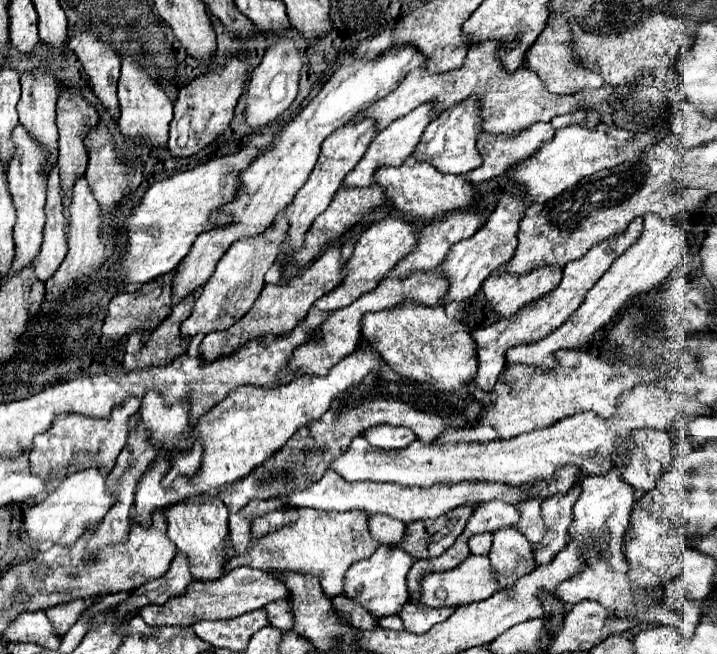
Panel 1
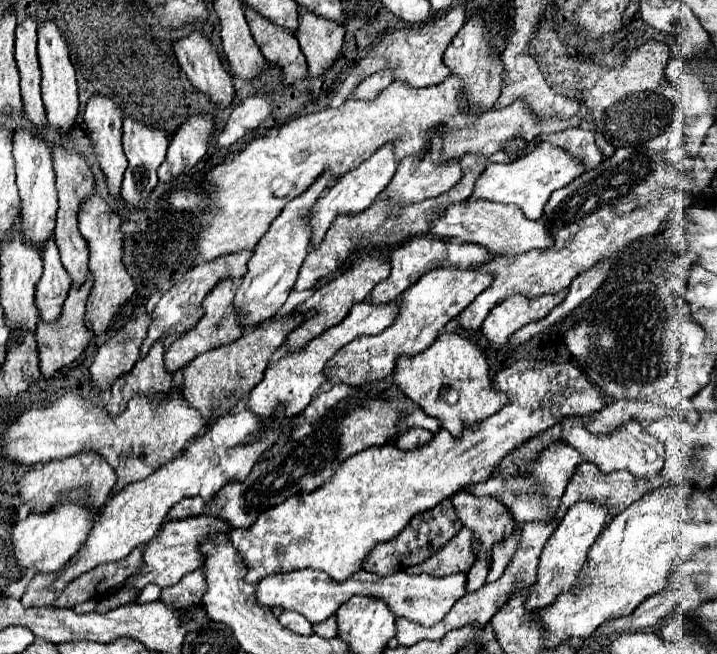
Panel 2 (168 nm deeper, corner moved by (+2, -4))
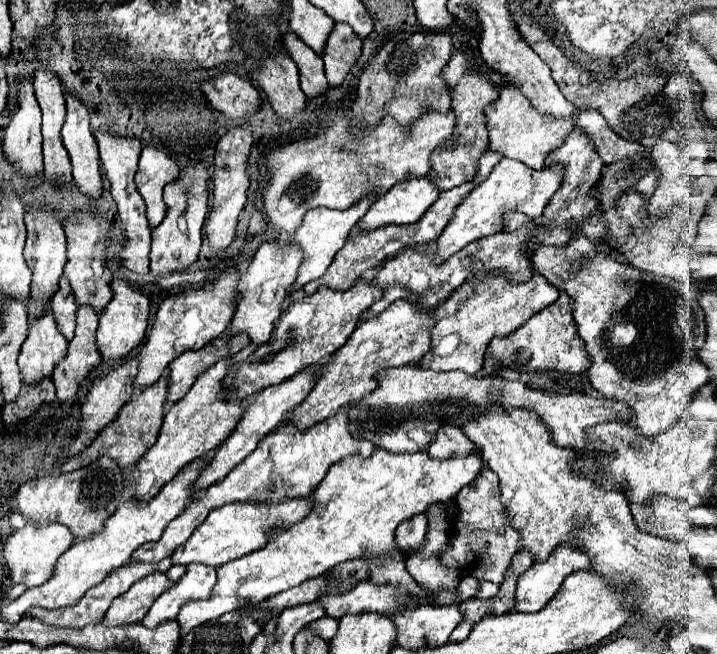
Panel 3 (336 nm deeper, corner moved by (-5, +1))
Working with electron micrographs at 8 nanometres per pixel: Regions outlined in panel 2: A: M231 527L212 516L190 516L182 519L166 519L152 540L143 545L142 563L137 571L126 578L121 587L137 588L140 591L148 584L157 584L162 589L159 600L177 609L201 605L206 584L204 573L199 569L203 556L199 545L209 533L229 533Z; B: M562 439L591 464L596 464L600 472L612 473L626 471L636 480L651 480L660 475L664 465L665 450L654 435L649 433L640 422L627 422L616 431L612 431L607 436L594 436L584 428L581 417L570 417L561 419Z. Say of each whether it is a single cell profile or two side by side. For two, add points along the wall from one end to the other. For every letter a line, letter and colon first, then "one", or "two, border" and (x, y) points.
A: two, border (198, 569), (189, 571), (175, 583), (162, 589)
B: one

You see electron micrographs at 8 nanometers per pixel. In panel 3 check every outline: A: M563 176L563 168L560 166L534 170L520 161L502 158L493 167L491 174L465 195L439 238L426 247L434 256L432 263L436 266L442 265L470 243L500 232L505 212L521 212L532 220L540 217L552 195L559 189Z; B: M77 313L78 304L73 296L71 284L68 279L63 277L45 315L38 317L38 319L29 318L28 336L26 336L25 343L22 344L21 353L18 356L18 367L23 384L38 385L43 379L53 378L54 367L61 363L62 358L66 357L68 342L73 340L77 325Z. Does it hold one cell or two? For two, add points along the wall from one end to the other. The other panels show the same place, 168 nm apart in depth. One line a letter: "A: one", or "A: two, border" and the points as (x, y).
A: one
B: two, border (49, 308), (52, 312), (56, 329), (68, 341)

